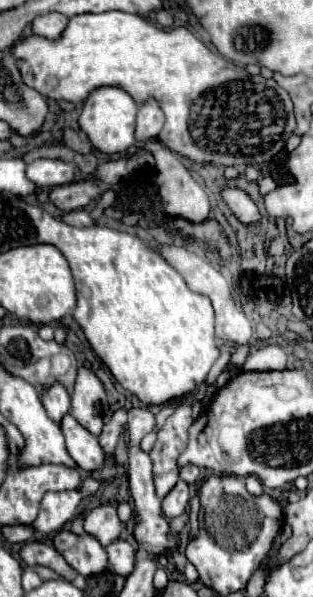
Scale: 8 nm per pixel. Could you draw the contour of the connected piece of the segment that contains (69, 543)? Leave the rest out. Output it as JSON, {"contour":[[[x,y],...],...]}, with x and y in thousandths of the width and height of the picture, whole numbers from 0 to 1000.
{"contour":[[[195,886],[169,899],[169,916],[208,933],[214,946],[233,950],[265,966],[304,966],[342,956],[342,923],[291,896],[240,896],[214,886]]]}

